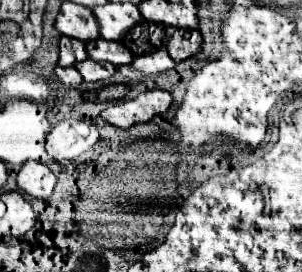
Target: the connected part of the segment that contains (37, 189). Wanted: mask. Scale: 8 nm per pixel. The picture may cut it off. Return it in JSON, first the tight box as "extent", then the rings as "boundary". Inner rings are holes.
{"extent":[17,161,55,199],"boundary":[[[29,161],[21,167],[21,171],[17,175],[17,185],[21,191],[25,191],[31,197],[47,199],[53,193],[55,175],[51,173],[51,169],[47,165]]]}

